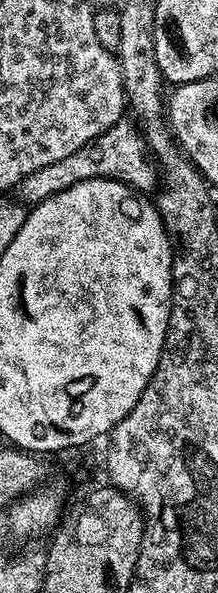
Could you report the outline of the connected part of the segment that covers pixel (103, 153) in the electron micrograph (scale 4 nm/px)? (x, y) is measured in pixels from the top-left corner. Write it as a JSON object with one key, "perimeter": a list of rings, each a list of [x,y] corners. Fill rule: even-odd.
{"perimeter":[[[128,120],[116,122],[114,126],[107,128],[107,132],[83,144],[79,152],[71,152],[67,160],[55,160],[55,164],[47,164],[47,168],[31,172],[31,176],[24,178],[20,184],[20,201],[30,207],[38,206],[44,198],[55,196],[88,178],[110,178],[126,182],[138,192],[149,192],[149,189],[152,191],[159,182],[159,166],[151,157],[151,151],[142,131],[132,121],[130,122]]]}

